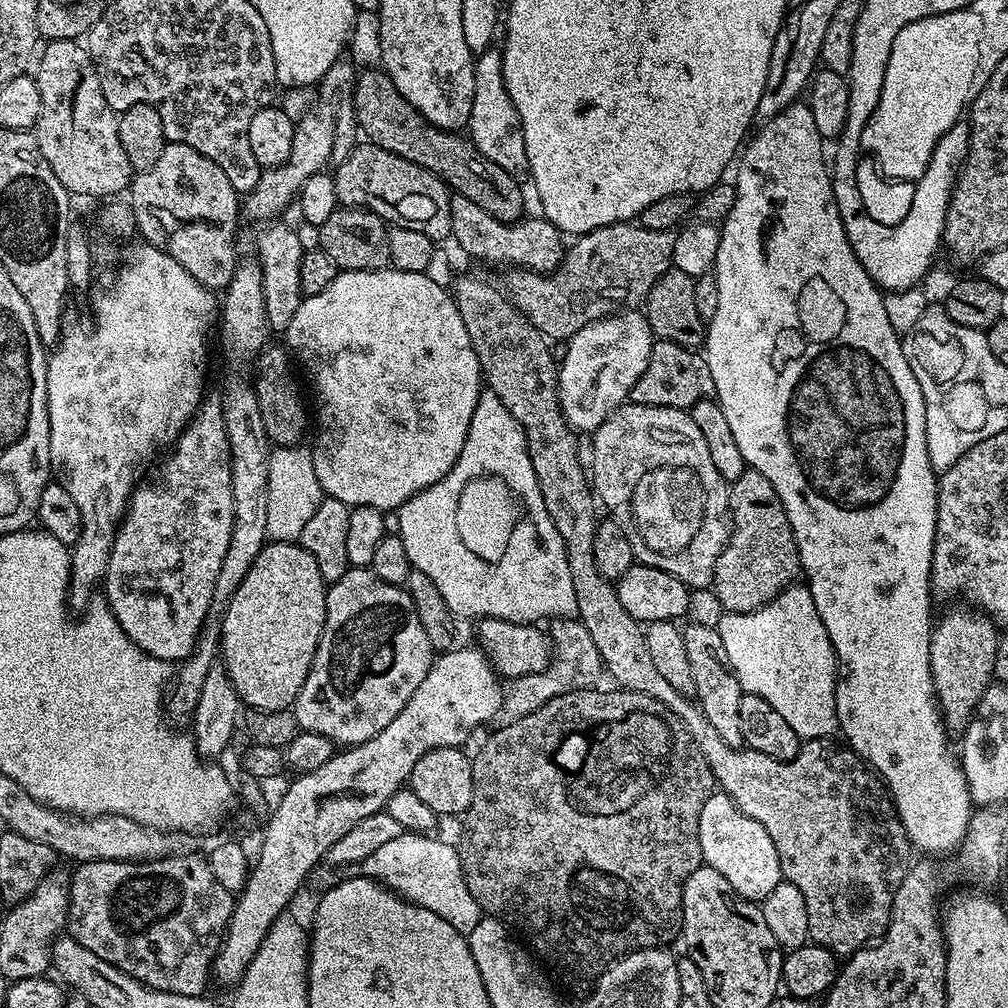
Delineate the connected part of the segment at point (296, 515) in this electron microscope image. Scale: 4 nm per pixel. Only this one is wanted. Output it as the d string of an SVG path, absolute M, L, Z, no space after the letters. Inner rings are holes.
M273 447L268 479L268 501L266 502L266 530L269 541L299 541L302 526L310 522L314 510L318 510L318 506L325 498L322 486L318 482L318 474L314 474L311 451L307 447Z

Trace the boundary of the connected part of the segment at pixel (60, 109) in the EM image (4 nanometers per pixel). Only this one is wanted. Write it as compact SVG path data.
M49 40L43 45L35 68L40 113L36 119L34 135L38 150L42 150L42 158L46 158L46 162L50 162L50 170L54 170L54 178L58 178L58 182L62 182L62 186L73 197L119 197L119 192L131 185L134 169L130 166L130 158L126 158L126 150L122 150L122 138L118 138L119 115L108 105L102 94L100 79L87 47L74 40Z

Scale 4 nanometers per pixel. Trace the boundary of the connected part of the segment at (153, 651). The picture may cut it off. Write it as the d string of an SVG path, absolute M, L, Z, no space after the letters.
M208 398L201 403L200 409L192 415L192 421L185 426L176 443L171 445L168 454L169 456L164 460L164 465L160 468L160 477L157 480L133 487L132 499L128 501L128 510L124 513L123 520L120 521L120 527L116 529L116 537L110 550L110 560L104 571L102 581L102 592L104 588L104 593L102 593L102 596L109 610L114 614L118 626L122 626L122 630L130 638L130 642L134 642L141 650L154 658L179 662L185 660L194 650L194 642L202 630L204 619L208 616L208 611L212 605L212 595L214 594L214 582L218 582L218 570L222 570L222 558L226 558L226 546L230 546L230 530L234 526L234 490L232 489L232 471L230 470L230 442L226 438L226 422L219 399L211 400L211 398Z

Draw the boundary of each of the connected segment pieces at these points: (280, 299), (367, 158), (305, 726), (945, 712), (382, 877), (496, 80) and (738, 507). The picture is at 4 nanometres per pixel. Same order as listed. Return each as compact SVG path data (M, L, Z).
M264 222L256 232L255 263L262 270L262 295L266 297L266 318L273 333L283 334L294 319L301 300L304 299L300 271L306 245L300 241L301 233L284 226L281 222Z
M360 142L348 153L347 158L335 165L334 190L337 201L345 208L365 208L384 219L385 224L406 230L418 230L418 234L426 234L434 242L448 240L452 235L452 197L447 184L438 179L430 170L422 166L414 166L414 162L406 162L398 154L390 150L382 150L376 144Z
M371 567L353 568L342 574L342 578L328 584L326 598L326 622L310 666L310 674L298 694L294 711L298 726L306 732L322 734L330 738L333 745L351 746L361 744L374 734L386 730L394 718L410 702L410 694L422 686L422 678L432 669L434 653L422 622L414 610L410 594L399 584L382 582Z
M971 606L960 607L964 608L952 608L941 620L939 617L935 621L930 642L930 674L934 680L936 700L940 704L940 714L944 717L944 727L956 734L963 733L967 728L982 694L993 683L996 654L1001 649L994 621Z
M404 831L394 838L394 842L386 842L386 846L374 850L374 854L363 861L362 872L385 888L395 890L404 899L419 902L426 910L438 914L438 918L446 918L454 930L467 934L474 930L482 913L474 894L470 894L466 886L459 851L436 838L432 834Z
M493 46L475 57L474 102L470 106L470 118L466 125L466 132L481 156L494 162L494 166L506 170L506 174L524 178L528 176L526 138L522 138L522 122L506 90L500 54L501 49Z
M746 470L734 481L728 490L728 510L730 513L730 531L728 541L714 562L710 591L716 595L724 612L753 612L770 603L783 588L787 588L801 575L800 551L792 533L786 510L770 482L762 474Z

